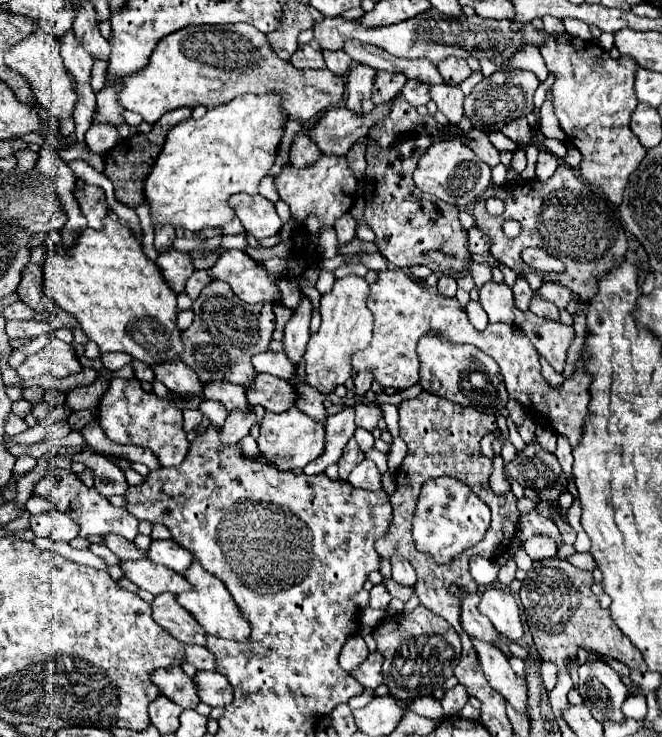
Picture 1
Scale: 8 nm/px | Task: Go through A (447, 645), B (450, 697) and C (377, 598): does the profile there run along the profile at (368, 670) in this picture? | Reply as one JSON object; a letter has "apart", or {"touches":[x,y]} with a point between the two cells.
{"A":{"touches":[382,665]},"B":"apart","C":"apart"}

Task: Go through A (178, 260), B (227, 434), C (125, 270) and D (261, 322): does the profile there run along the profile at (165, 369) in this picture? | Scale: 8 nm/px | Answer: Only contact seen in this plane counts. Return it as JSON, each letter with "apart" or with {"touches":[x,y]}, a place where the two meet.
{"A":"apart","B":"apart","C":{"touches":[165,361]},"D":{"touches":[192,370]}}

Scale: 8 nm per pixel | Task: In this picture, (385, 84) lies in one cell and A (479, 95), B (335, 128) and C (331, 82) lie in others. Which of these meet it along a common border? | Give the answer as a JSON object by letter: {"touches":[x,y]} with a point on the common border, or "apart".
{"A":"apart","B":{"touches":[383,102]},"C":"apart"}

